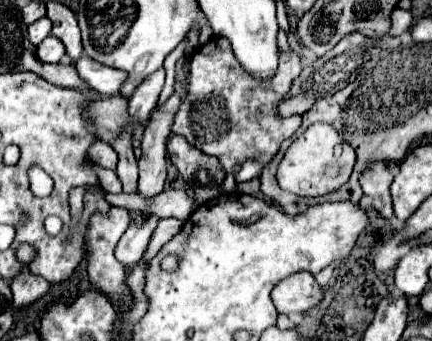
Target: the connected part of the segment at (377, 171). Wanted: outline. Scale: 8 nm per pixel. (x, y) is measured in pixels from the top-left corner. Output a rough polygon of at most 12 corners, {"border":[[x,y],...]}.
{"border":[[372,161],[360,177],[386,219],[394,215],[390,183],[398,163]]}

